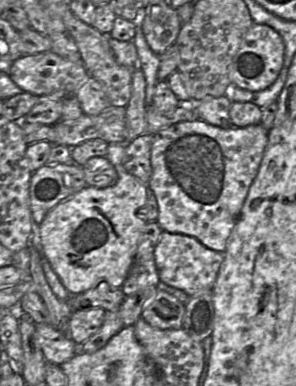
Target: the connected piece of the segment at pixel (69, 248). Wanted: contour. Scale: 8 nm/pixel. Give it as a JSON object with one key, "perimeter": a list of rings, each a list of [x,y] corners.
{"perimeter":[[[110,143],[107,148],[107,152],[105,157],[108,161],[114,166],[118,179],[116,183],[112,186],[105,187],[105,188],[95,188],[91,186],[86,186],[85,188],[71,194],[64,200],[60,201],[56,206],[54,206],[43,218],[41,223],[38,225],[40,241],[41,241],[41,248],[43,253],[43,258],[45,258],[48,263],[50,264],[52,270],[58,276],[59,280],[61,281],[62,285],[70,294],[80,294],[84,291],[91,289],[98,285],[100,282],[106,282],[113,288],[120,288],[124,283],[128,271],[131,267],[131,264],[134,259],[134,255],[136,253],[138,242],[141,238],[141,235],[144,231],[144,227],[147,222],[141,217],[141,208],[144,206],[147,197],[149,195],[149,188],[148,184],[141,182],[136,177],[129,174],[123,166],[124,163],[124,149],[125,144],[122,143]]]}

